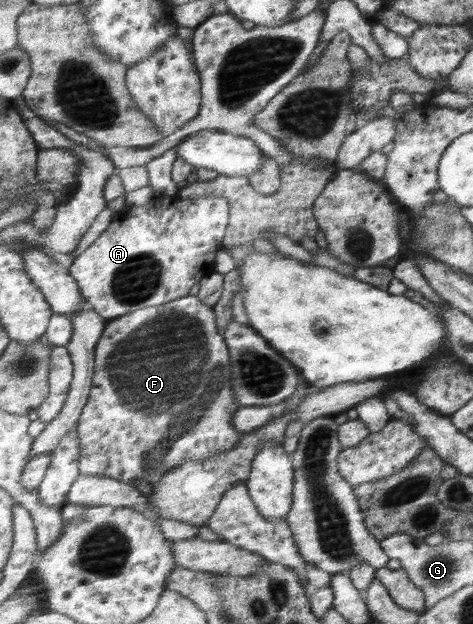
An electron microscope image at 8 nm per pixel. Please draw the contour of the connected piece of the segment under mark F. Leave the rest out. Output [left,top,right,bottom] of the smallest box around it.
[75,294,244,485]

